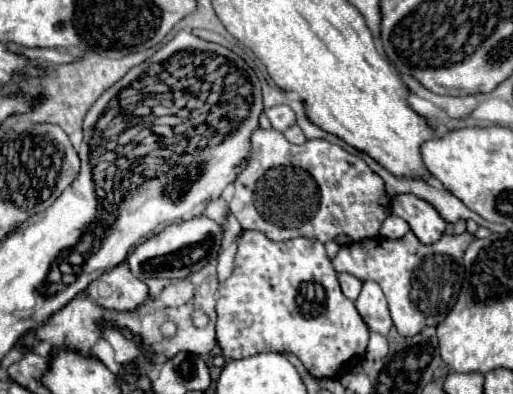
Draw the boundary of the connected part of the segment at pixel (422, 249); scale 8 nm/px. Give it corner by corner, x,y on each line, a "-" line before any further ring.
413,232
399,240
369,238
345,244
333,258
337,272
349,272
359,280
375,280
389,302
391,318
399,334
415,336
425,326
439,326
455,306
465,276
463,254
475,240
473,234
443,234
435,244
421,244

